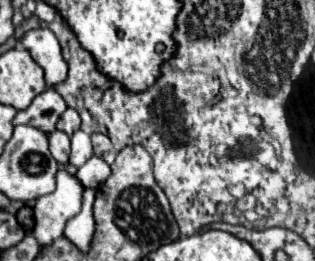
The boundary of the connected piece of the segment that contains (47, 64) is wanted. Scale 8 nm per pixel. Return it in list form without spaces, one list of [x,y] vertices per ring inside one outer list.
[[[38,28],[26,32],[20,44],[32,54],[32,58],[42,66],[44,80],[48,88],[62,84],[68,78],[68,64],[62,56],[60,42],[48,28]]]

